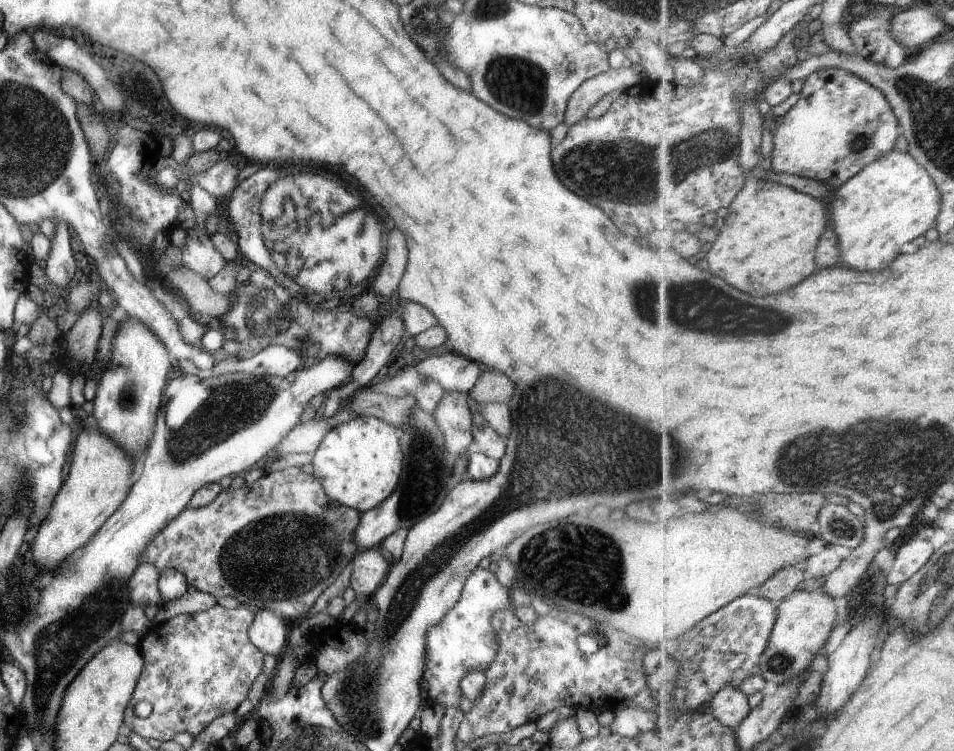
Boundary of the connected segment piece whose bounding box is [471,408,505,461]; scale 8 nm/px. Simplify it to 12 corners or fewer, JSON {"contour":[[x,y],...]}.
{"contour":[[471,408],[472,451],[497,461],[505,453],[499,436]]}

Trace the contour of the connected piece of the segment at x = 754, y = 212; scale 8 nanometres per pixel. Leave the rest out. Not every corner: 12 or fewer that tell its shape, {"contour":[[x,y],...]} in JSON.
{"contour":[[746,178],[711,272],[753,296],[819,270],[825,203]]}

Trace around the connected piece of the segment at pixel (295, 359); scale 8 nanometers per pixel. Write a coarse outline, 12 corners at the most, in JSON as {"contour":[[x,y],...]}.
{"contour":[[285,346],[261,348],[250,358],[221,360],[213,372],[283,378],[303,353]]}

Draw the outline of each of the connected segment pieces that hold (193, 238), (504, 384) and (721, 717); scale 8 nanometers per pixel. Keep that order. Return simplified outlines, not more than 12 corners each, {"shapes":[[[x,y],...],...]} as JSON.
{"shapes":[[[186,230],[180,266],[205,279],[226,262],[208,236]],[[484,367],[469,400],[508,405],[511,380]],[[723,688],[709,704],[725,727],[739,728],[752,712],[747,696]]]}

